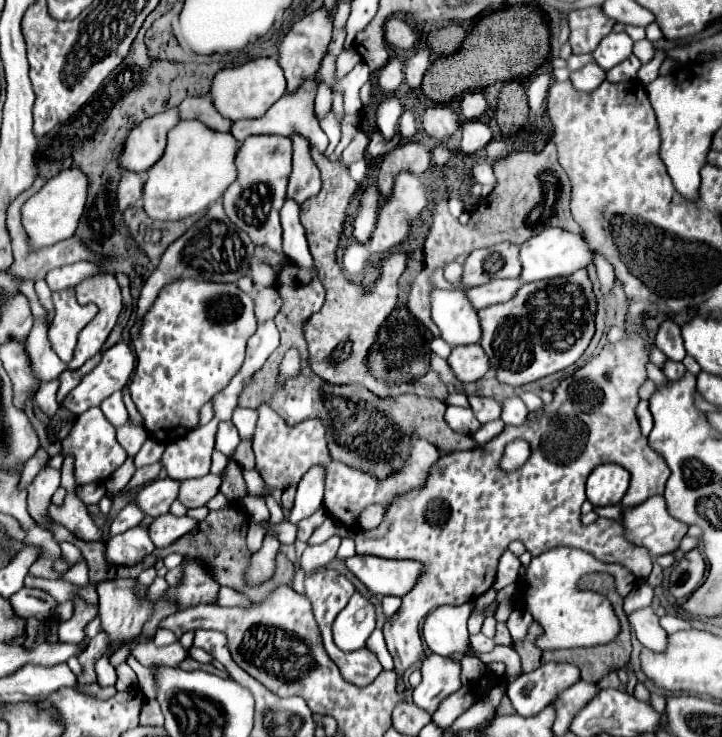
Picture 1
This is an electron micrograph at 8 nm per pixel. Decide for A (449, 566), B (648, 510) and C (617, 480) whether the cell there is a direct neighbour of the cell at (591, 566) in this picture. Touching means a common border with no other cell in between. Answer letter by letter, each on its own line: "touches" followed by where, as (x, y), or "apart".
A: touches (592, 555)
B: apart
C: apart

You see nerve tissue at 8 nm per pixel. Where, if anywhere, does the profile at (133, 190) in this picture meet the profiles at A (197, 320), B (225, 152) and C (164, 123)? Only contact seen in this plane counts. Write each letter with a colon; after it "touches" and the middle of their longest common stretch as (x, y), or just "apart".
A: apart
B: touches (142, 188)
C: touches (135, 172)

